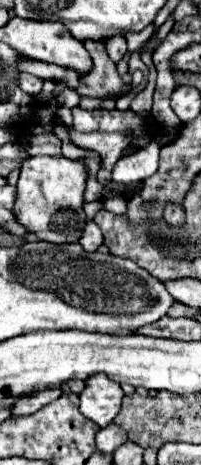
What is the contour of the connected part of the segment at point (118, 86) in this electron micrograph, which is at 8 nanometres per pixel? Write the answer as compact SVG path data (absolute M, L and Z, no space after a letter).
M84 42L86 50L90 52L90 56L94 58L94 70L86 76L82 76L82 84L76 88L76 92L80 96L88 96L88 98L108 98L108 100L116 100L124 94L128 94L132 90L130 84L126 84L118 70L116 70L116 62L110 60L106 46L102 42Z

